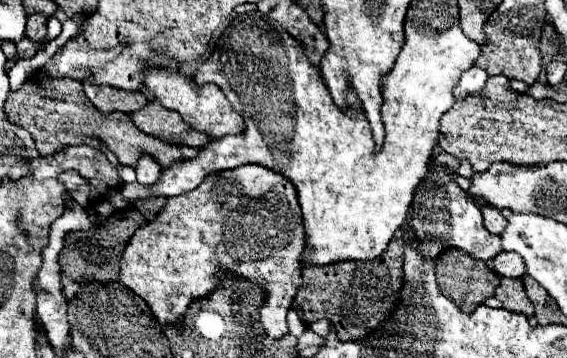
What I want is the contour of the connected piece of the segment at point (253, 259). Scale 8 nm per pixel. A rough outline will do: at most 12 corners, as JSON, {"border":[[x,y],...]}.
{"border":[[207,175],[129,241],[121,283],[161,325],[229,277],[271,339],[301,283],[291,181]]}

